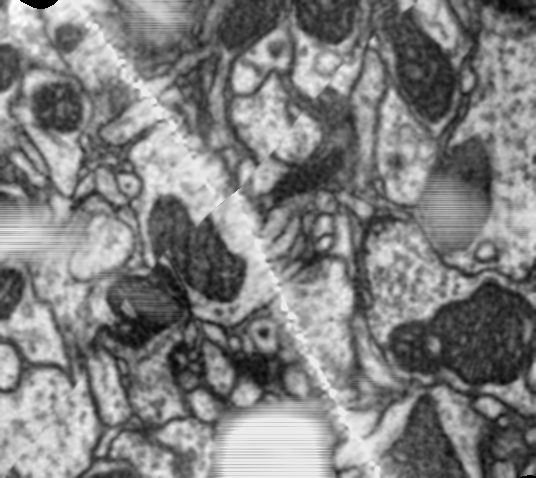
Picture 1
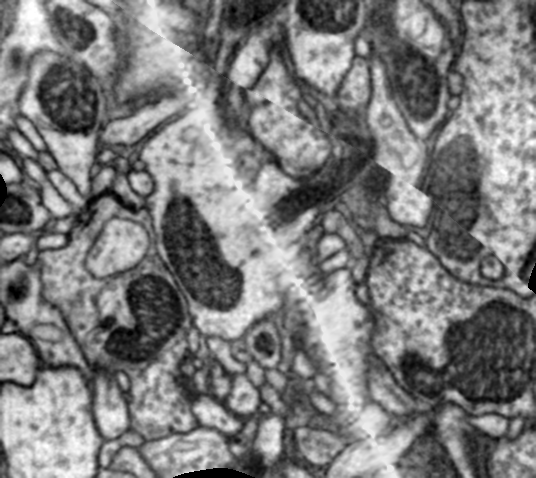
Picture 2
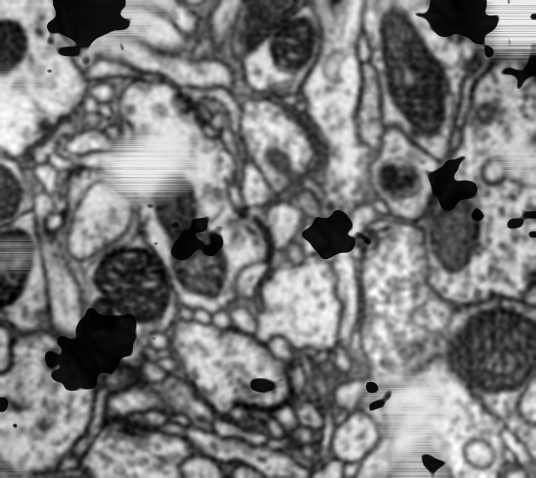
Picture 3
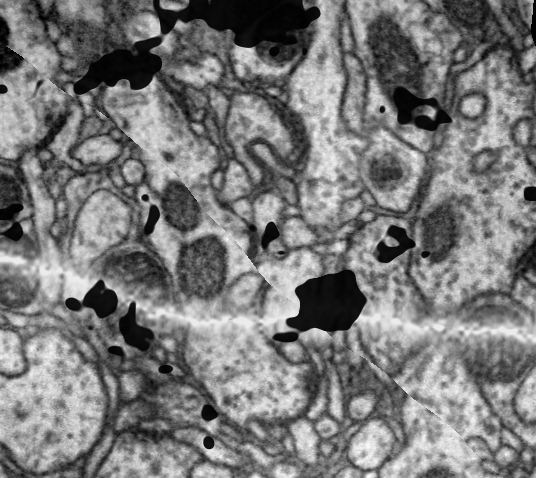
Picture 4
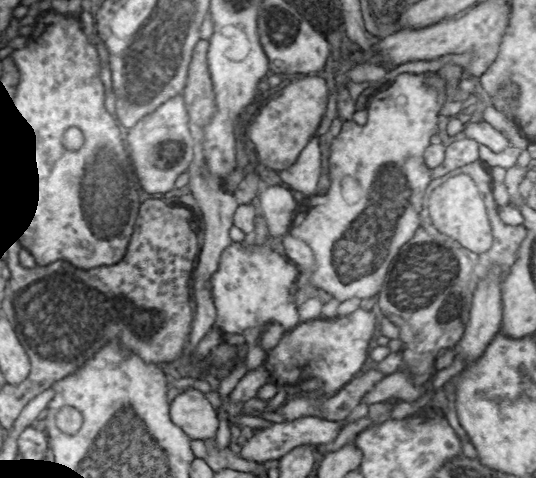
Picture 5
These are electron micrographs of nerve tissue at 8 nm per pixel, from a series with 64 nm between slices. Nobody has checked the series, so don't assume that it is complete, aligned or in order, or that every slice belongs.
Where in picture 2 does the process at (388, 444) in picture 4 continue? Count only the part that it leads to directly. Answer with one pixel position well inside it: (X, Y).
(363, 460)

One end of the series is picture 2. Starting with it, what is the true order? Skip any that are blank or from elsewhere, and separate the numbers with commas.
2, 1, 5, 3, 4

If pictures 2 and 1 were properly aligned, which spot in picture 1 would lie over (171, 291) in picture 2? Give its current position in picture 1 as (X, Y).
(170, 280)

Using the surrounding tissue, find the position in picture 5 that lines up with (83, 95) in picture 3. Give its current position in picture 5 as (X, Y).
(485, 88)

